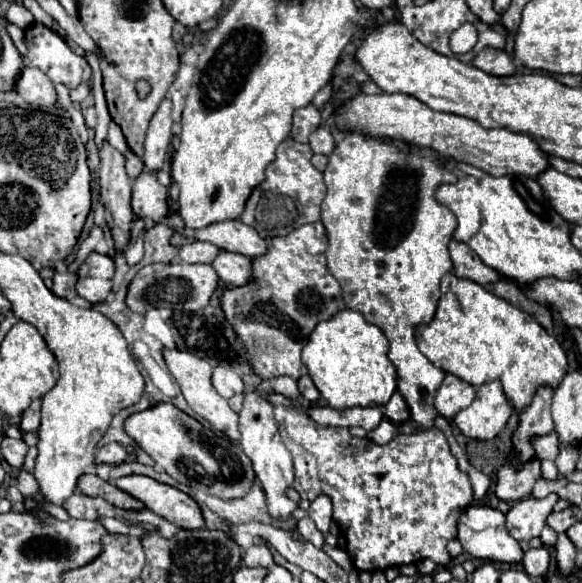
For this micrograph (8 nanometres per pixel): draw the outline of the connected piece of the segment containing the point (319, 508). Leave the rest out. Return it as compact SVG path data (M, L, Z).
M320 495L316 497L312 503L310 503L310 509L308 509L308 517L316 523L318 531L320 533L328 533L328 527L330 527L330 521L332 521L332 503L326 495Z

